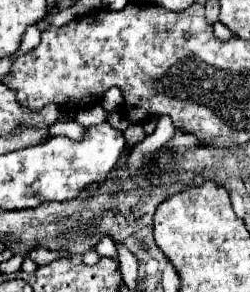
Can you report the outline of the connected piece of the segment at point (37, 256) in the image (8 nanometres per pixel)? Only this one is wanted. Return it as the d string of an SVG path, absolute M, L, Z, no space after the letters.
M40 247L40 249L34 249L30 253L30 259L36 263L36 265L48 265L56 259L62 259L62 257L70 257L68 251L50 251L46 247Z

